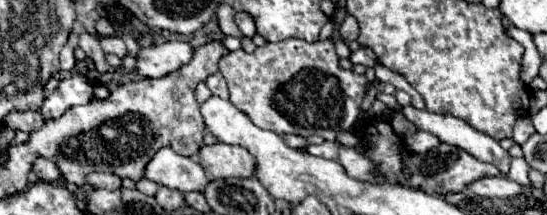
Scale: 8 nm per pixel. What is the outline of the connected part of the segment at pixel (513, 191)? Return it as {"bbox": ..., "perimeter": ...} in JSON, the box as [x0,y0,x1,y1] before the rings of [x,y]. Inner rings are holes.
{"bbox":[467,178,523,198],"perimeter":[[[479,178],[469,184],[467,190],[481,198],[513,198],[523,192],[523,188],[511,178]]]}

